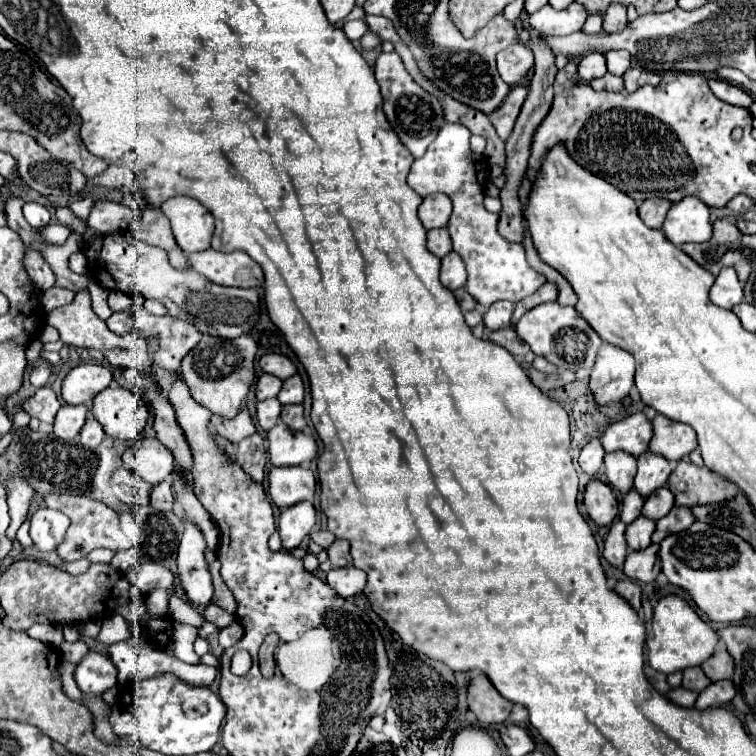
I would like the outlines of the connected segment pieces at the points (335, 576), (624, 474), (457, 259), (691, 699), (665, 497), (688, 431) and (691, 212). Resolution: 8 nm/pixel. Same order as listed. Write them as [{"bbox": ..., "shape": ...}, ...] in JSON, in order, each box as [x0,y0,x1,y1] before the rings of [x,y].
[{"bbox":[327,566,365,598],"shape":[[[355,566],[349,568],[333,568],[327,574],[327,584],[341,596],[341,598],[353,598],[355,594],[363,592],[365,588],[365,574],[357,570]]]},{"bbox":[605,450,637,494],"shape":[[[623,450],[605,454],[605,468],[607,468],[609,482],[621,494],[627,494],[627,490],[633,488],[633,478],[637,472],[637,460],[631,454],[627,454]]]},{"bbox":[441,252,467,290],"shape":[[[449,252],[445,258],[441,258],[441,284],[449,290],[457,290],[465,284],[467,272],[465,264],[459,254]]]},{"bbox":[667,688,697,708],"shape":[[[675,688],[667,694],[669,700],[673,700],[677,706],[685,706],[685,708],[693,708],[695,706],[695,700],[697,700],[697,692],[693,690],[685,690],[685,688]]]},{"bbox":[643,486,675,520],"shape":[[[663,486],[645,498],[643,516],[651,518],[651,520],[659,520],[669,514],[669,510],[673,508],[673,502],[675,502],[675,498],[673,498],[671,490],[667,486]]]},{"bbox":[649,414,697,462],"shape":[[[657,414],[653,418],[653,438],[649,448],[655,454],[663,454],[667,460],[679,462],[683,456],[697,448],[697,436],[691,426]]]},{"bbox":[661,198,711,246],"shape":[[[683,198],[671,206],[661,230],[675,246],[683,246],[687,242],[707,242],[707,238],[711,238],[709,208],[699,202],[699,198]]]}]

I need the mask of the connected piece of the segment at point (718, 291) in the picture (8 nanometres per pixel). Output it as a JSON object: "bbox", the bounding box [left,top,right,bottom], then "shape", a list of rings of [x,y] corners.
{"bbox":[709,268,743,308],"shape":[[[723,268],[719,272],[719,276],[715,278],[715,282],[711,286],[709,298],[713,304],[717,304],[721,308],[731,308],[741,302],[743,288],[739,286],[739,278],[733,268]]]}

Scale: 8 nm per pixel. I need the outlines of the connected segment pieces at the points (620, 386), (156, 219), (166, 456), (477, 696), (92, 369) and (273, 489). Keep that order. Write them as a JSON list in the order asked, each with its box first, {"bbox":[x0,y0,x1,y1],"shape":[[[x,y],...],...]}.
[{"bbox":[591,342,635,404],"shape":[[[603,342],[591,372],[591,392],[597,404],[625,398],[633,386],[635,360],[625,350]]]},{"bbox":[129,208,187,268],"shape":[[[145,208],[141,212],[141,220],[131,224],[129,230],[139,240],[143,240],[143,242],[147,242],[151,246],[163,248],[167,252],[167,256],[169,256],[171,266],[175,266],[175,268],[185,268],[187,266],[183,250],[179,250],[173,234],[171,234],[171,226],[169,226],[169,222],[167,222],[167,218],[165,218],[165,214],[161,210]]]},{"bbox":[123,438,173,486],"shape":[[[139,438],[123,454],[123,466],[153,486],[173,472],[173,454],[157,438]]]},{"bbox":[467,674,513,724],"shape":[[[477,674],[469,682],[467,704],[481,724],[499,724],[509,716],[513,708],[509,700],[499,696],[499,692],[495,690],[495,686],[489,682],[485,674]]]},{"bbox":[61,364,113,404],"shape":[[[79,364],[63,380],[61,396],[67,404],[87,404],[111,384],[113,376],[105,366]]]},{"bbox":[269,466,317,508],"shape":[[[281,466],[269,472],[269,496],[277,508],[313,500],[317,480],[305,466]]]}]

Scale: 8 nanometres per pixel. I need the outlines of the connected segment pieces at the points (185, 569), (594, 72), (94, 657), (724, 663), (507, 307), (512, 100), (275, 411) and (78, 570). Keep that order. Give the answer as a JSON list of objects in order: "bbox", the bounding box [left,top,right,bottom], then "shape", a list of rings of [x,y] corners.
[{"bbox":[177,520,213,606],"shape":[[[185,520],[185,534],[179,544],[177,554],[177,578],[181,580],[183,590],[187,592],[189,600],[197,606],[205,606],[211,602],[213,586],[211,586],[211,574],[207,570],[205,562],[205,540],[201,532]]]},{"bbox":[579,52,607,82],"shape":[[[591,52],[591,54],[583,56],[579,62],[579,76],[585,82],[601,78],[605,72],[607,72],[607,68],[605,68],[605,56],[603,54]]]},{"bbox":[75,652,117,694],"shape":[[[89,652],[75,670],[75,680],[83,694],[105,694],[117,684],[117,670],[113,662],[97,652]]]},{"bbox":[701,650,735,682],"shape":[[[721,650],[721,652],[715,652],[709,660],[705,660],[701,664],[701,668],[713,682],[717,682],[717,680],[725,680],[725,678],[733,676],[735,662],[727,650]]]},{"bbox":[483,300,513,330],"shape":[[[501,300],[501,302],[495,302],[495,306],[491,306],[483,314],[483,322],[489,330],[501,330],[503,326],[505,328],[511,326],[511,316],[513,316],[513,304]]]},{"bbox":[491,86,529,140],"shape":[[[515,86],[511,92],[509,92],[509,98],[499,106],[497,112],[491,112],[491,124],[495,126],[497,130],[497,136],[501,140],[507,140],[507,136],[511,134],[513,130],[513,124],[519,116],[519,110],[521,110],[521,104],[527,96],[529,88],[527,86]]]},{"bbox":[257,398,281,432],"shape":[[[267,398],[263,402],[257,402],[257,422],[259,422],[259,426],[265,432],[271,430],[279,420],[279,412],[281,412],[281,404],[279,404],[277,398]]]},{"bbox":[59,558,91,576],"shape":[[[83,558],[83,560],[75,560],[75,562],[61,562],[61,564],[59,564],[59,570],[79,576],[79,574],[85,574],[85,570],[87,570],[89,566],[91,566],[91,562],[89,562],[87,558]]]}]

